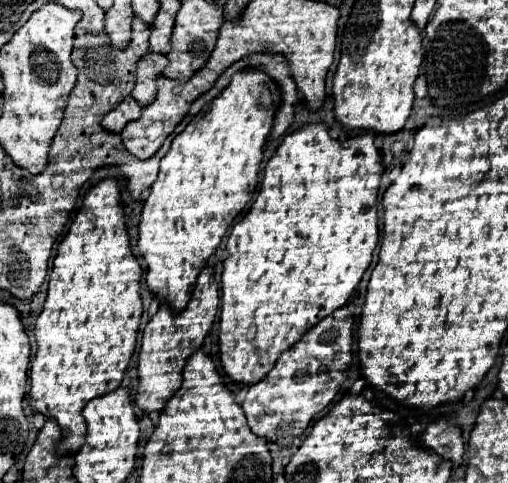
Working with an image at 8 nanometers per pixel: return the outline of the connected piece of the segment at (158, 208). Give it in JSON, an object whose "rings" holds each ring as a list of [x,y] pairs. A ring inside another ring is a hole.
{"rings":[[[245,68],[231,76],[231,82],[223,92],[213,98],[205,110],[201,110],[185,126],[181,134],[171,142],[169,152],[161,160],[161,170],[151,186],[151,192],[143,204],[139,222],[139,252],[147,262],[147,284],[155,296],[167,300],[175,312],[181,312],[191,298],[193,284],[207,264],[209,256],[217,250],[225,230],[233,224],[237,214],[249,204],[253,190],[257,188],[257,172],[263,158],[263,144],[271,132],[273,116],[281,106],[281,90],[269,74],[259,68]]]}

